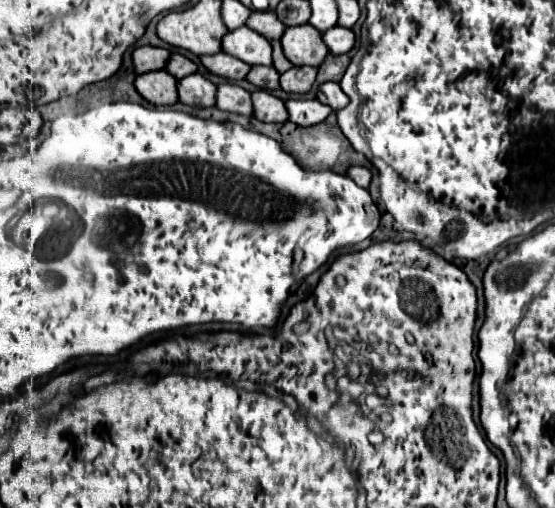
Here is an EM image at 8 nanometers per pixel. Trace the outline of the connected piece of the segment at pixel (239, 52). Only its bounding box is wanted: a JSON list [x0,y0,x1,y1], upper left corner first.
[222,25,272,65]

